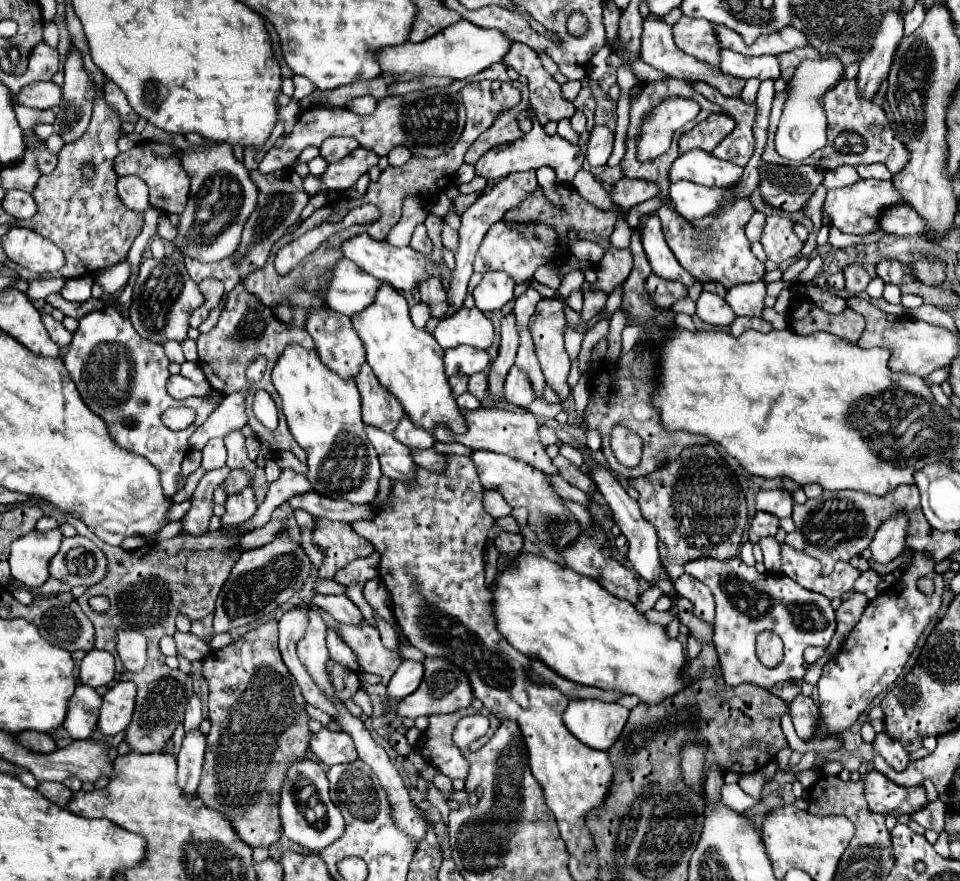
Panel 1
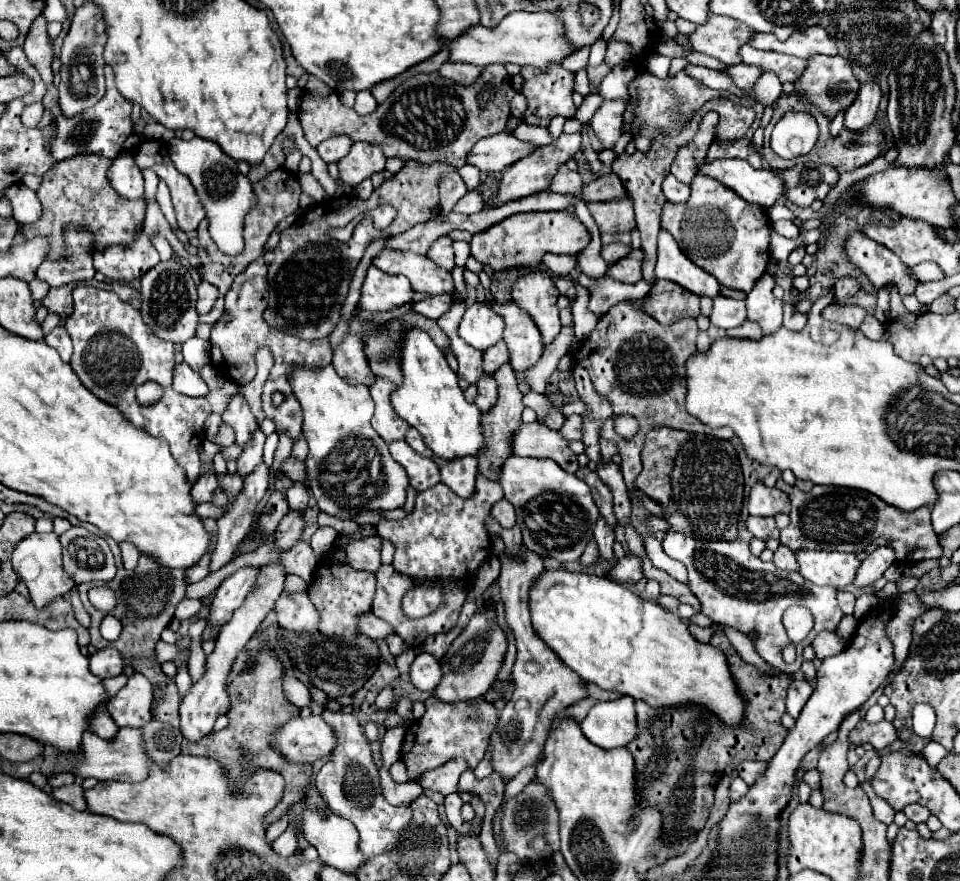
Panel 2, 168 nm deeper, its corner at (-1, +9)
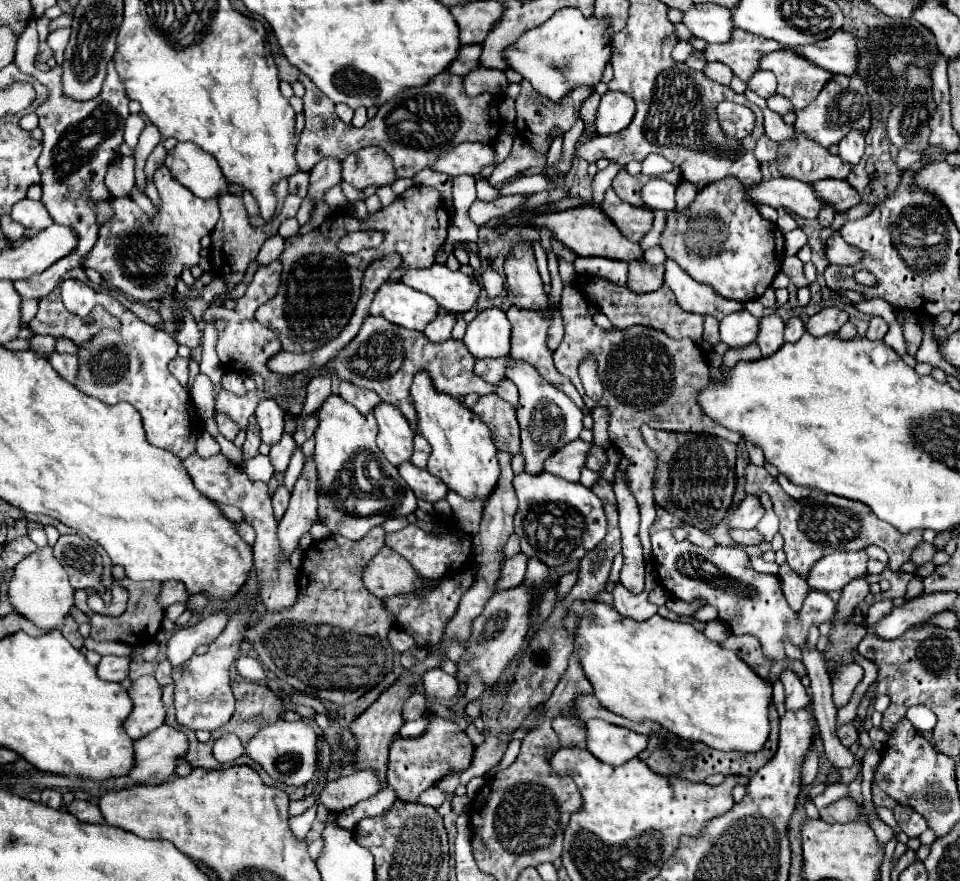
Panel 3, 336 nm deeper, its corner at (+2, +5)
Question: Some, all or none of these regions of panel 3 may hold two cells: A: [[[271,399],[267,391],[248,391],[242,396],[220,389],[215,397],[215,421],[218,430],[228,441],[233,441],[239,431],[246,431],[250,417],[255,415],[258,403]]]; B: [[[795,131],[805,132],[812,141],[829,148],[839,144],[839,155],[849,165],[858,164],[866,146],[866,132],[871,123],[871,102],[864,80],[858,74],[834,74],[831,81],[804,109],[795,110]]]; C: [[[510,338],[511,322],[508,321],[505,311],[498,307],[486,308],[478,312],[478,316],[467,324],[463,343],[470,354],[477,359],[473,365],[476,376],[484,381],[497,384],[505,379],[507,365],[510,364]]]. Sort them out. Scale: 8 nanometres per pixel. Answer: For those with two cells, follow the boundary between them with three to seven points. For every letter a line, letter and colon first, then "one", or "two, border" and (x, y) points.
A: two, border (215, 413), (227, 415), (239, 430)
B: two, border (865, 132), (862, 129), (852, 128), (839, 140), (839, 143)
C: two, border (509, 357), (479, 357), (477, 359)

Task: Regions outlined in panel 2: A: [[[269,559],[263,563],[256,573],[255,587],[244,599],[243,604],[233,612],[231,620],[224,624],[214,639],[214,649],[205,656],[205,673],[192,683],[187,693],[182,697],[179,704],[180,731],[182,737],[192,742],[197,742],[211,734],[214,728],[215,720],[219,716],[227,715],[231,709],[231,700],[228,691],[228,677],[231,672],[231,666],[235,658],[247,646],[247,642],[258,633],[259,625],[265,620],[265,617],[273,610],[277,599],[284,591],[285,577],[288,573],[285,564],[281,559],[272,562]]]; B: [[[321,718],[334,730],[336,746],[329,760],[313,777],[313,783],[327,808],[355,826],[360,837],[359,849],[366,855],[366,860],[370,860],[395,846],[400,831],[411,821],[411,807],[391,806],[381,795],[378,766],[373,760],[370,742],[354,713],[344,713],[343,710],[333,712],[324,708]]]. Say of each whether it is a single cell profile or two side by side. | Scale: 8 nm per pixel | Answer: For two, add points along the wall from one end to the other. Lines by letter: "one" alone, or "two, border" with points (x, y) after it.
A: one
B: one

